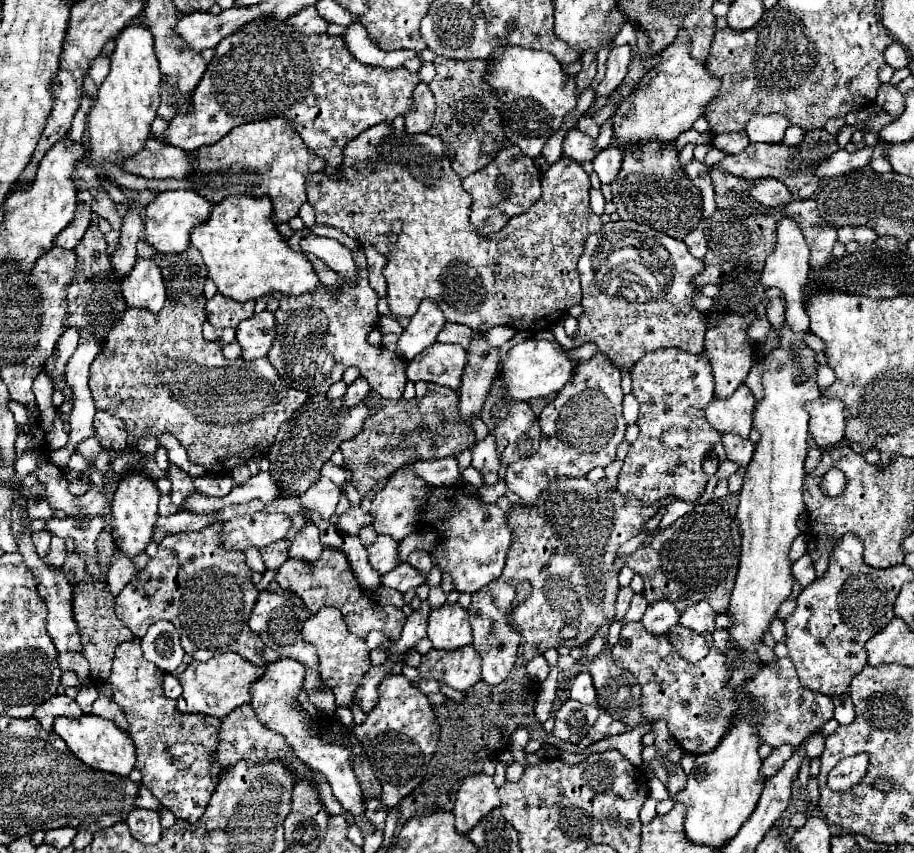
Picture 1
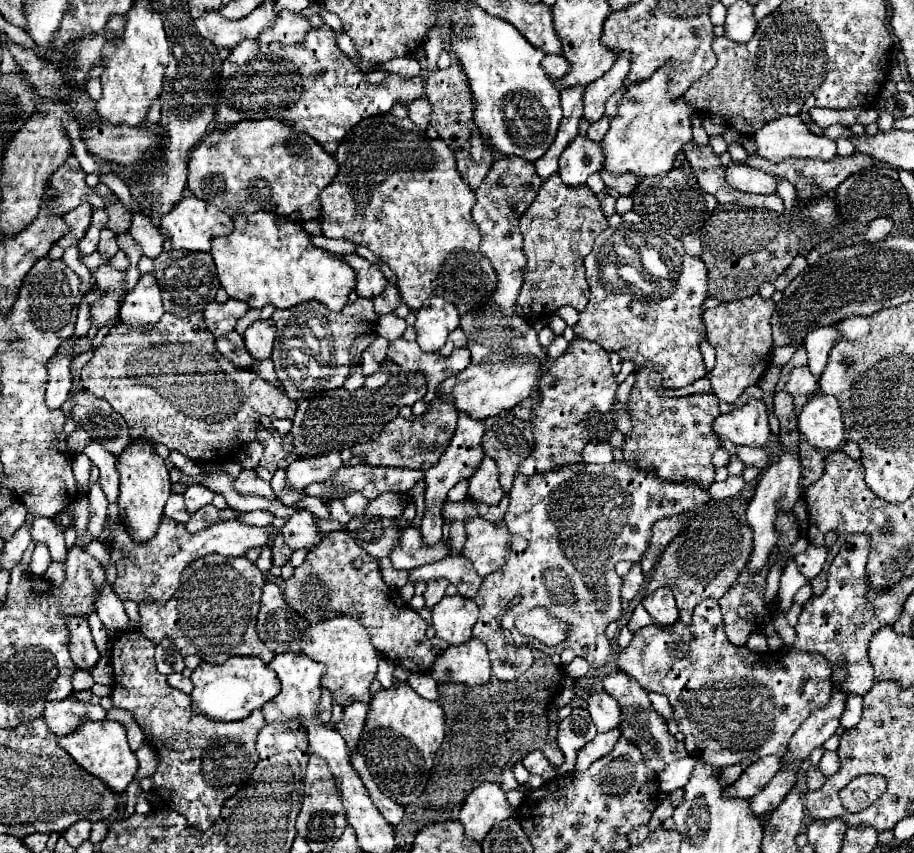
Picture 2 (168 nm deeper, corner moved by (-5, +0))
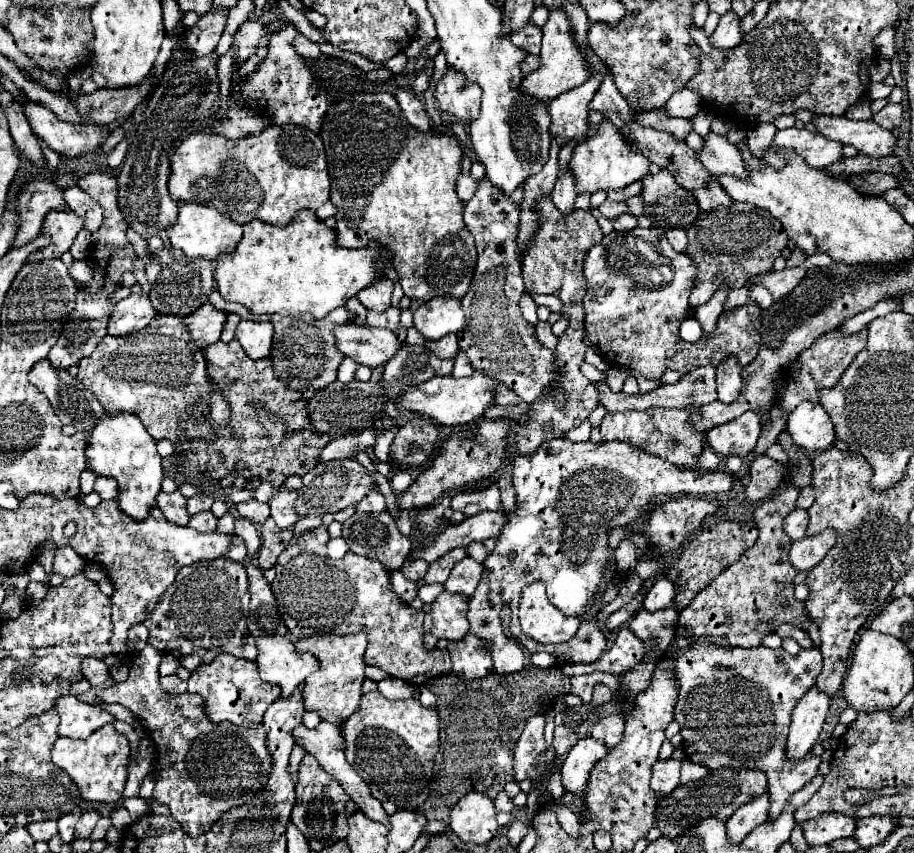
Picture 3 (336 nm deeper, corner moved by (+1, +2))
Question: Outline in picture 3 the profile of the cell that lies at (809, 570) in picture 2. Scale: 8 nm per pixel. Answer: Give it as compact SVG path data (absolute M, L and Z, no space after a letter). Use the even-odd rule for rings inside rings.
M822 530L816 536L806 536L792 544L790 548L790 562L798 570L812 570L834 546L836 534L834 530Z

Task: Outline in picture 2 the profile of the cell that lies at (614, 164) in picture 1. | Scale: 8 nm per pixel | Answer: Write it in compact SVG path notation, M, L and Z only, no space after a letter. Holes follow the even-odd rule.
M600 172L600 176L608 188L618 190L620 194L630 194L638 182L638 176L632 176L632 172L624 172L622 176L612 176L612 172Z

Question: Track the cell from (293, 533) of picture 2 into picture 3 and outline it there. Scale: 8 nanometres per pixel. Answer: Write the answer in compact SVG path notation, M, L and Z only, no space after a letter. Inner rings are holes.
M280 488L280 492L274 494L274 496L268 500L270 514L272 514L274 522L276 522L280 528L288 528L288 526L294 526L294 524L298 522L298 514L296 514L296 510L294 510L296 498L298 498L298 492L296 492L296 490Z

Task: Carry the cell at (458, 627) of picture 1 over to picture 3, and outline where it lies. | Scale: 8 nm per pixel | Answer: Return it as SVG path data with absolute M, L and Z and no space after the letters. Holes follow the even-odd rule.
M442 592L432 602L432 634L436 638L460 640L470 630L468 618L468 596Z

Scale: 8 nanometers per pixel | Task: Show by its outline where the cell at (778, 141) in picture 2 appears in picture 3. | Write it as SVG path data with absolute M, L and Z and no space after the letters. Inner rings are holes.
M786 128L786 130L778 130L770 150L766 152L766 160L770 160L770 164L778 162L778 154L776 148L788 148L788 150L796 150L810 166L814 168L824 168L830 166L834 162L838 162L842 158L842 144L824 138L818 132L808 132L806 128L798 130L798 128Z

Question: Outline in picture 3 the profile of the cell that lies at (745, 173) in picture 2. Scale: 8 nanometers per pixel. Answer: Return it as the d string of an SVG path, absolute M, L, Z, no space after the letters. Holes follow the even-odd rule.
M710 132L704 138L704 146L698 152L698 158L710 174L732 174L738 178L746 178L742 154L734 144L726 140L726 136Z

